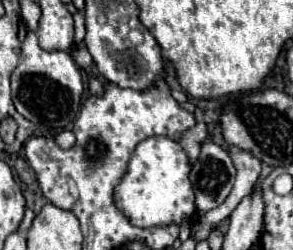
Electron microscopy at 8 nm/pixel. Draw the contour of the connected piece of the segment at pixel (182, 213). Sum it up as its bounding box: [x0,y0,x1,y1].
[114,137,196,227]

